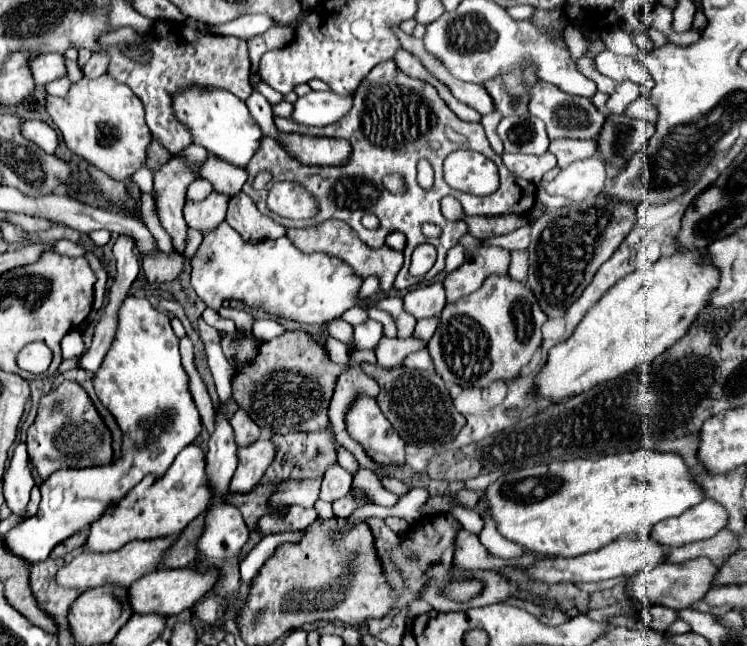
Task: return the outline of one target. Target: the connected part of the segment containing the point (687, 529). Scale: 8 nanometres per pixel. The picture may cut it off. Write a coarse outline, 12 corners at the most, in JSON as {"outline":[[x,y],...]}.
{"outline":[[704,500],[662,520],[650,538],[664,548],[712,538],[728,512]]}

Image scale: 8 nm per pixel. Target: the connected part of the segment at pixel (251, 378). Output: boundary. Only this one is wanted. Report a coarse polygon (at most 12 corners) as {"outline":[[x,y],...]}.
{"outline":[[306,332],[260,346],[232,396],[262,430],[328,428],[346,366]]}

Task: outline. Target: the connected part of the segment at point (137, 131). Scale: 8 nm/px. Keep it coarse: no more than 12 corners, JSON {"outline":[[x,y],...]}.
{"outline":[[84,76],[46,112],[66,146],[128,180],[144,106],[112,76]]}

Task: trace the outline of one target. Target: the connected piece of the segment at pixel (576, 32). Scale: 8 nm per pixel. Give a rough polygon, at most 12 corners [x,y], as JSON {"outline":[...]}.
{"outline":[[568,26],[566,46],[574,60],[586,52],[586,40],[580,28]]}

